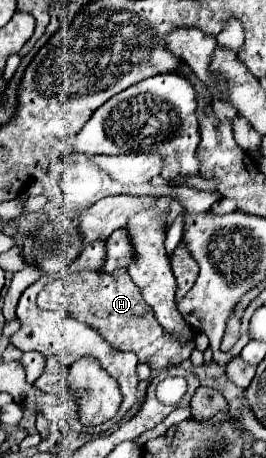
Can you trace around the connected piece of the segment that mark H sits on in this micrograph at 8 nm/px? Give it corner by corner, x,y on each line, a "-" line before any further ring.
116,269
114,273
82,271
46,283
46,287
38,293
38,307
66,309
76,321
86,323
94,331
98,329
98,333
116,349
136,353
142,363
150,365
150,369
180,365
194,351
194,343
174,341
174,337
162,331
150,305
146,305
138,285
134,285
126,269

